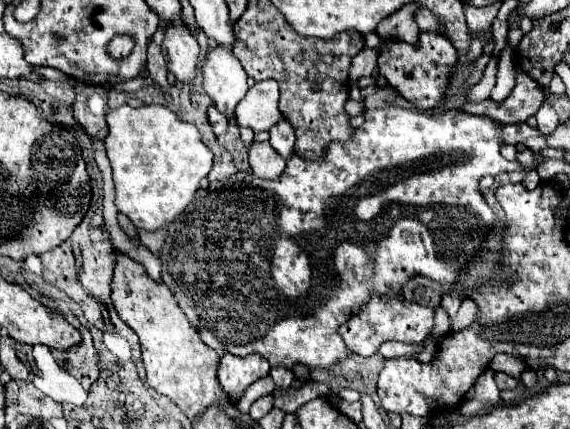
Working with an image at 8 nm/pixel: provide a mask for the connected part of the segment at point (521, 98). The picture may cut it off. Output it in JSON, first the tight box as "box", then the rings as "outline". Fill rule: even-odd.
{"box":[462,68,544,124],"outline":[[[520,68],[516,70],[516,86],[508,94],[504,102],[494,102],[492,98],[482,102],[467,102],[462,106],[466,113],[484,115],[494,118],[502,124],[516,124],[526,122],[536,114],[540,104],[544,102],[544,90]]]}

